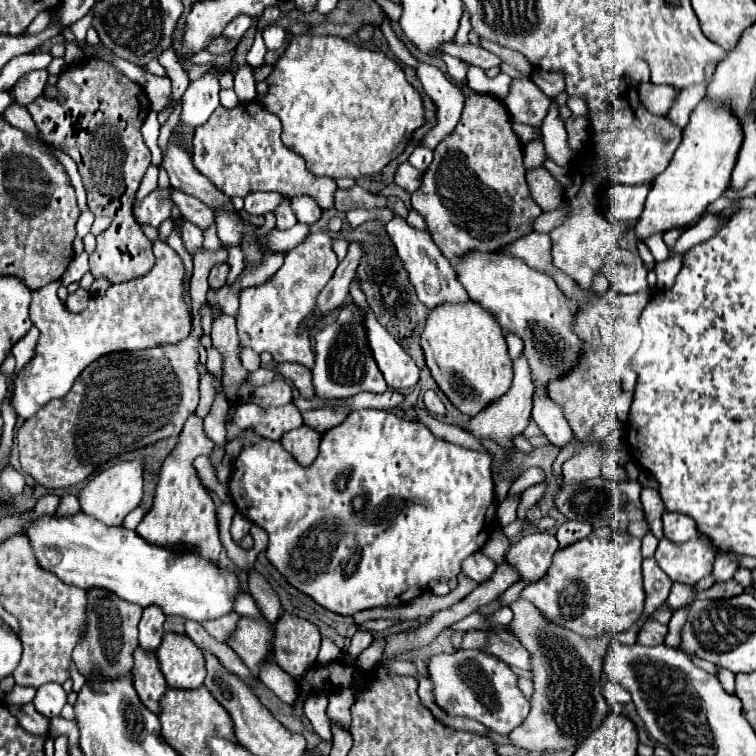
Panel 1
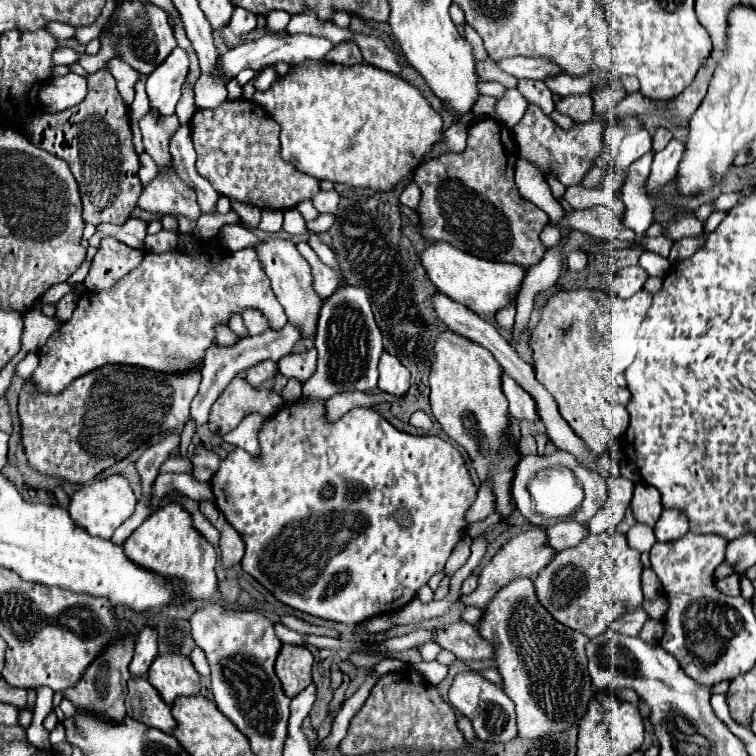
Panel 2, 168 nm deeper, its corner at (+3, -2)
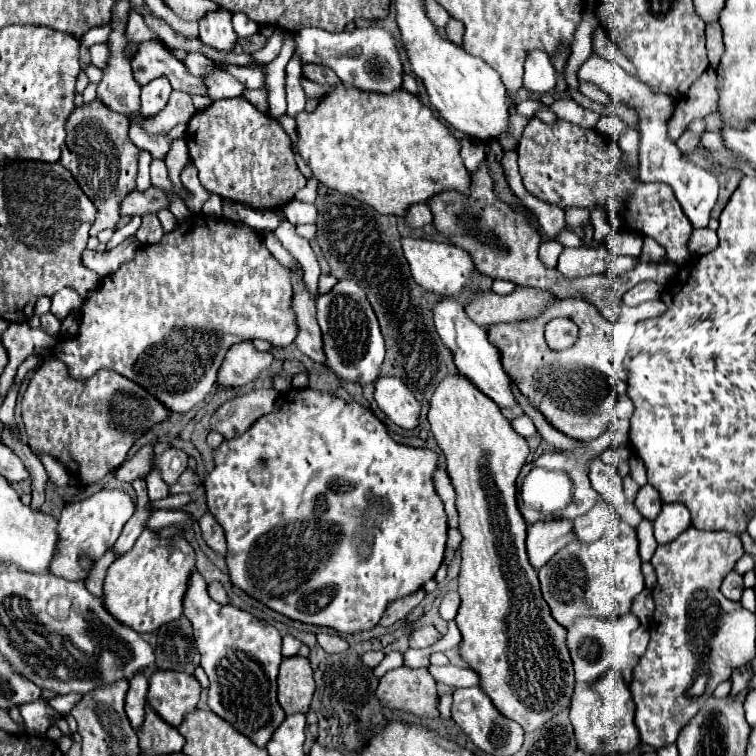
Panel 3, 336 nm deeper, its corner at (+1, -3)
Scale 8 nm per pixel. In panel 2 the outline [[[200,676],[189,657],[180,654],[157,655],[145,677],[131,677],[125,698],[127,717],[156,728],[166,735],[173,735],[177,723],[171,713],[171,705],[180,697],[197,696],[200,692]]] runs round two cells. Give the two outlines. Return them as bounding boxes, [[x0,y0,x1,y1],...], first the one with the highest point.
[[146,654,201,706],[125,677,177,735]]

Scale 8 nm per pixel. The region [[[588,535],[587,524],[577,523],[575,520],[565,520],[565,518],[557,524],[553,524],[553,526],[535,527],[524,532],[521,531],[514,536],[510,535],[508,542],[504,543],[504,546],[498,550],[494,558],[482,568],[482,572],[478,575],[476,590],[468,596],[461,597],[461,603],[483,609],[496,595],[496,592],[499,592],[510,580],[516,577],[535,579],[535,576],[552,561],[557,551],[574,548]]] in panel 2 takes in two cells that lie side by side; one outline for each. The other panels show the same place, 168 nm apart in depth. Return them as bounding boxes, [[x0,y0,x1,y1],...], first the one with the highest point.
[[547,519,589,551],[461,527,557,609]]

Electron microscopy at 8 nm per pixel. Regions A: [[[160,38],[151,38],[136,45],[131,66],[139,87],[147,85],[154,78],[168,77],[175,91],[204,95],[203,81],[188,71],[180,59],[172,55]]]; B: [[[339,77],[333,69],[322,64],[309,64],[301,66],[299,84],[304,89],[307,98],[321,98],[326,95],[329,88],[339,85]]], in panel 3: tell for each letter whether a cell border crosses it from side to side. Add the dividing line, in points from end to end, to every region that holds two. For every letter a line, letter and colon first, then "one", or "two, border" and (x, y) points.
A: one
B: two, border (301, 76), (304, 75), (328, 88)

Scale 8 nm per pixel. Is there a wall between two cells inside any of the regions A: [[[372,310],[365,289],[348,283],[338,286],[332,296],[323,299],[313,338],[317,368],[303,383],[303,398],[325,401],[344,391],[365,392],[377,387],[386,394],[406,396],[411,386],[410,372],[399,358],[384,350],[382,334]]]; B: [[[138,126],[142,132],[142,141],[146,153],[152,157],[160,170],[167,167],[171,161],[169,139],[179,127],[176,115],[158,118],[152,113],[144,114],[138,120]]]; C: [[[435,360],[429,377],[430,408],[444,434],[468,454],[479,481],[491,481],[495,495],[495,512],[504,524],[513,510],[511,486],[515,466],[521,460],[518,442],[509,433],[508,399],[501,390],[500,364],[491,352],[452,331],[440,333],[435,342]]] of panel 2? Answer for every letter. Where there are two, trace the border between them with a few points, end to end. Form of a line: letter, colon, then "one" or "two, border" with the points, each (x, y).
A: two, border (385, 351), (379, 358), (377, 386)
B: one
C: one

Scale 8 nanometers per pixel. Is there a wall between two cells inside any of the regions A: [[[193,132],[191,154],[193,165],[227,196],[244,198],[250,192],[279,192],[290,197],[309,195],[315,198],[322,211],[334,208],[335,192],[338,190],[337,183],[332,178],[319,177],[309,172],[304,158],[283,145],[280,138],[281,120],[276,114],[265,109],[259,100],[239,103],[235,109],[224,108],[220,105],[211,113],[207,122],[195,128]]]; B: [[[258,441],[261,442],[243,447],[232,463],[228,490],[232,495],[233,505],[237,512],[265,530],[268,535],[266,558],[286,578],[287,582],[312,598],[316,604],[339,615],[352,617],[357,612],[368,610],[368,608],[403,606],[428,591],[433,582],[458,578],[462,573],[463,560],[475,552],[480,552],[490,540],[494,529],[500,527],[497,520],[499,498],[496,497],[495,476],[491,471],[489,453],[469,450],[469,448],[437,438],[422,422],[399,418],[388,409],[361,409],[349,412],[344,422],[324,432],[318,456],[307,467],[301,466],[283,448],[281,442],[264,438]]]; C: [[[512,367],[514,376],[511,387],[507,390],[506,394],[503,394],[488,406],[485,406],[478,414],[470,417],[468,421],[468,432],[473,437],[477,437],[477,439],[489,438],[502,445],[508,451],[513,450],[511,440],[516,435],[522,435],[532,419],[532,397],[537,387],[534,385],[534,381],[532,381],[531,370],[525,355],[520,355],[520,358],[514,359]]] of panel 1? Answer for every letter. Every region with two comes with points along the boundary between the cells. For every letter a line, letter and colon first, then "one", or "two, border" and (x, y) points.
A: one
B: one
C: one

